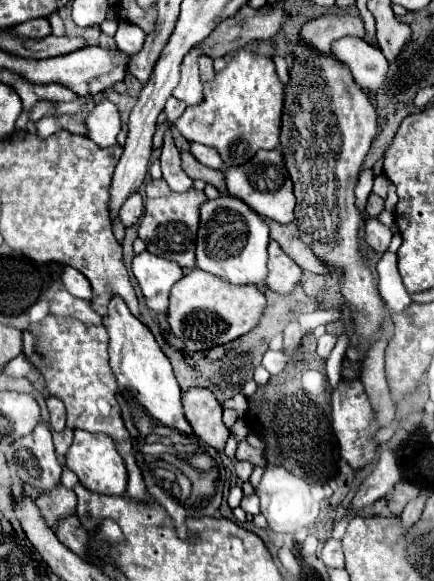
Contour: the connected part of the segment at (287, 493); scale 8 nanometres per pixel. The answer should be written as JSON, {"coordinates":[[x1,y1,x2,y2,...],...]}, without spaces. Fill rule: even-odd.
{"coordinates":[[266,466,262,482,256,488,256,494,258,494,260,504,262,504,262,514,266,516,268,526,274,532,294,532,298,528,312,526,318,520,320,504,314,500,310,486,302,478,290,474,282,466]]}

